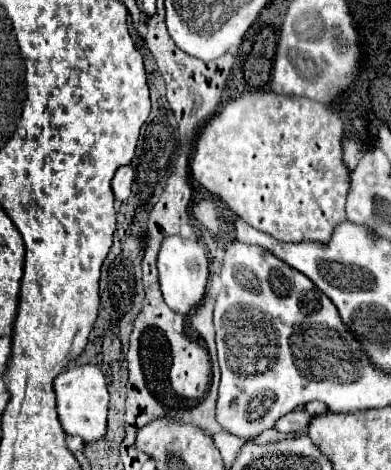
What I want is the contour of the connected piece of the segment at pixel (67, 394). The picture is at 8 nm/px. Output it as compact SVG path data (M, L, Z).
M84 364L84 366L76 366L60 372L54 380L54 392L56 392L58 418L62 428L68 434L80 436L84 442L92 442L104 436L106 412L108 412L108 390L106 390L106 378L100 366Z

